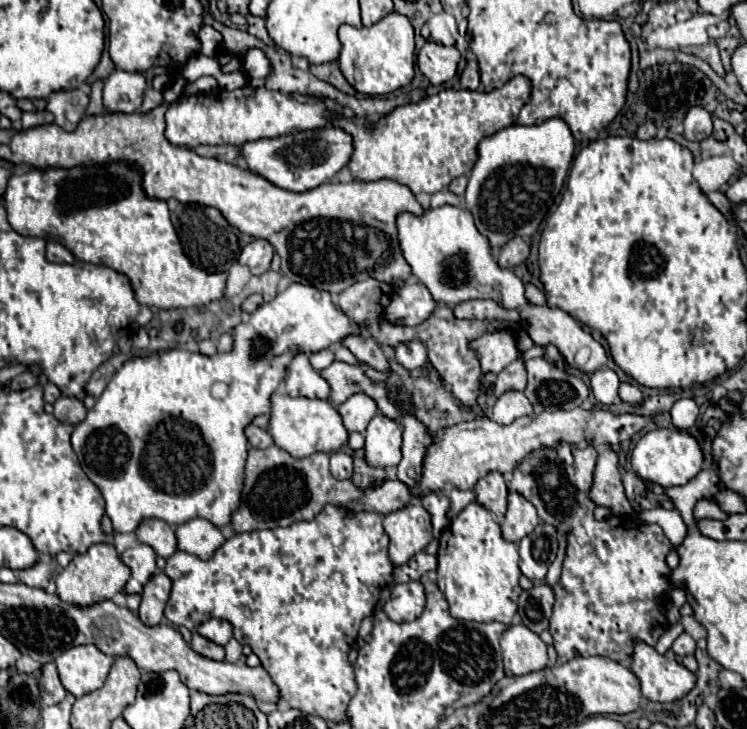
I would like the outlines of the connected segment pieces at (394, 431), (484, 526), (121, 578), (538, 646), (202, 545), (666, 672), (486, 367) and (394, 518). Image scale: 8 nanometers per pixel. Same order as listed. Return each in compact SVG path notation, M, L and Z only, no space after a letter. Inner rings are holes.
M376 414L364 436L364 460L376 468L398 466L402 452L402 430L396 420L390 420L382 414Z
M468 504L442 532L438 548L438 588L444 592L450 614L460 620L490 622L498 620L510 624L522 592L518 568L518 550L500 534L500 526L484 506Z
M98 542L92 544L84 554L74 554L72 562L56 576L56 594L60 594L60 600L72 602L78 606L90 606L104 598L112 598L116 592L120 592L130 578L130 568L120 560L114 544Z
M510 624L500 638L504 668L512 674L530 674L548 664L546 644L524 624Z
M194 518L176 528L178 550L194 554L202 560L210 560L214 552L224 544L222 532L204 518Z
M634 642L632 662L628 666L640 680L640 692L652 702L672 702L692 690L696 676L676 660L668 660L644 642Z
M502 330L492 332L492 334L484 334L482 338L472 342L472 348L476 350L476 354L480 358L482 372L498 374L510 362L514 362L518 356L514 336L508 332L502 332Z
M410 504L402 510L386 514L382 526L390 538L390 560L396 566L406 564L416 552L424 550L432 540L430 512L422 504Z

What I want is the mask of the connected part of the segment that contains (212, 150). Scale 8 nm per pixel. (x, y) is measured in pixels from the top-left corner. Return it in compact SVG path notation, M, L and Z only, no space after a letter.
M196 146L192 150L200 156L210 156L210 158L216 158L222 162L234 162L240 156L238 146Z

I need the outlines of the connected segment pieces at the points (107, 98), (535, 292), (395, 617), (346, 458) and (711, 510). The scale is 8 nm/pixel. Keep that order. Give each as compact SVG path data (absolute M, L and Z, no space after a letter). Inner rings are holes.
M114 70L104 82L104 112L134 114L142 106L146 78L138 72Z
M526 284L526 298L528 298L528 302L538 304L538 306L546 304L546 296L534 284Z
M420 582L396 584L392 588L390 600L384 604L384 614L392 622L412 622L422 614L424 604L426 596Z
M334 452L330 454L330 474L336 480L346 480L352 478L352 456L346 452Z
M700 500L694 508L694 518L696 520L704 520L704 518L712 518L712 520L724 520L728 514L722 512L712 500Z

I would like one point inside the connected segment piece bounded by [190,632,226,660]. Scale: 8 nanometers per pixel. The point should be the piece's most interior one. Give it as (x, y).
(202, 645)

